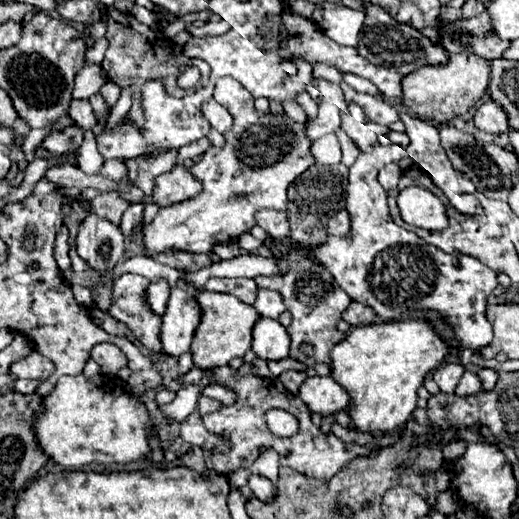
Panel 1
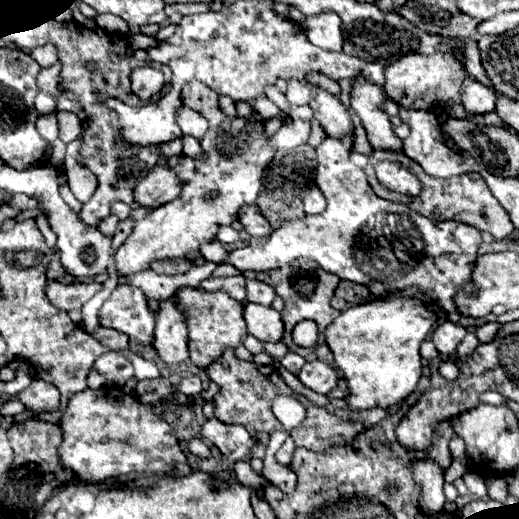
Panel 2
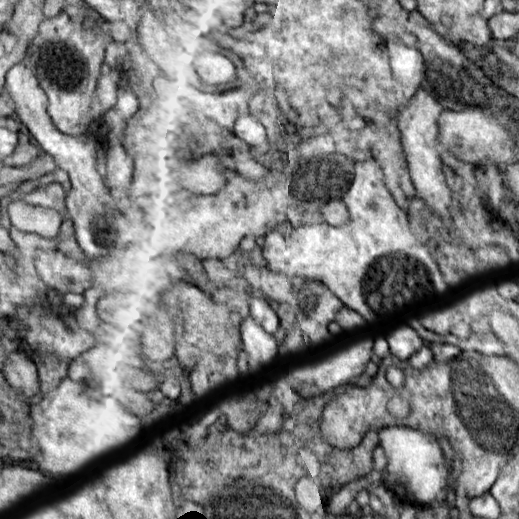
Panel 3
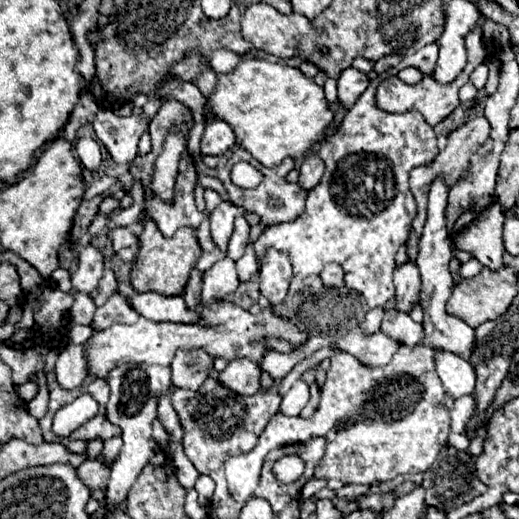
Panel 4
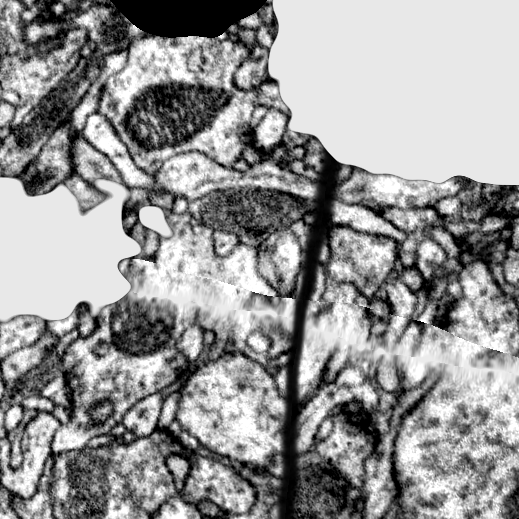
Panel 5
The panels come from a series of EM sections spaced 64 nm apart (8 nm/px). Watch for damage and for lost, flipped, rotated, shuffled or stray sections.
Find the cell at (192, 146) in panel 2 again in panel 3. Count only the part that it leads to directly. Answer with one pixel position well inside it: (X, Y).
(246, 164)

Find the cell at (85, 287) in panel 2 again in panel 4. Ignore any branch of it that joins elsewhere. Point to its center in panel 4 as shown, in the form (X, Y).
(72, 369)

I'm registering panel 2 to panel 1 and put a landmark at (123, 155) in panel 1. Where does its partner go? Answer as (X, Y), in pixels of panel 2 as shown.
(94, 168)

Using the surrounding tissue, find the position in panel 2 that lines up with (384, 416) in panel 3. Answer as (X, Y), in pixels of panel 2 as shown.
(447, 409)

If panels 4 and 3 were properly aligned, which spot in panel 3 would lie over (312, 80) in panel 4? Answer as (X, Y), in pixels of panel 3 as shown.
(367, 356)

